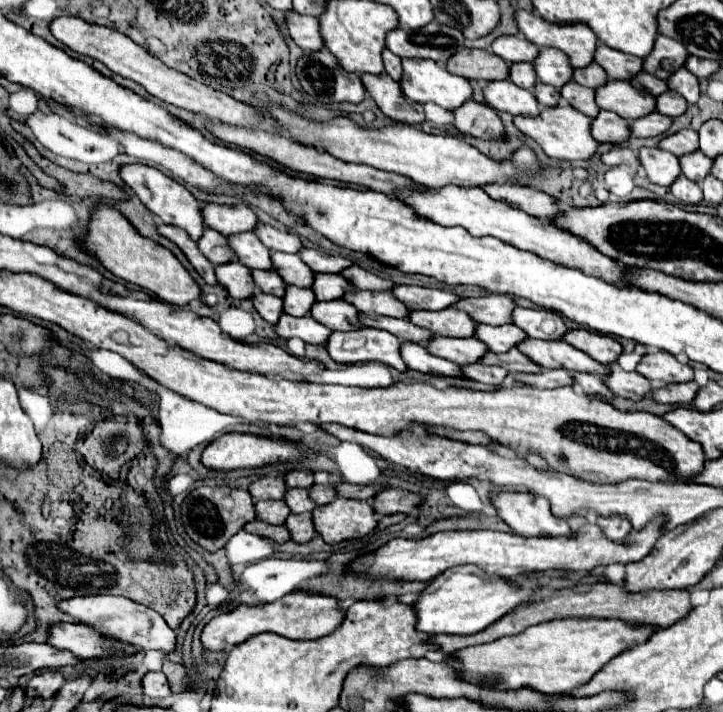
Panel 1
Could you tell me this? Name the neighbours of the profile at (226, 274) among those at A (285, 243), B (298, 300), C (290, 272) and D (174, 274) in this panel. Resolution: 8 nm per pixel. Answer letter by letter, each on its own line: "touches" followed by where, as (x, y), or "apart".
A: apart
B: apart
C: apart
D: apart

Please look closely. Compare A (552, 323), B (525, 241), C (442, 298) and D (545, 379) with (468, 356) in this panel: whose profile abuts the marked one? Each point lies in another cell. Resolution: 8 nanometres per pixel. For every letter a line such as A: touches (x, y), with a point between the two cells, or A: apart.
A: apart
B: apart
C: apart
D: apart

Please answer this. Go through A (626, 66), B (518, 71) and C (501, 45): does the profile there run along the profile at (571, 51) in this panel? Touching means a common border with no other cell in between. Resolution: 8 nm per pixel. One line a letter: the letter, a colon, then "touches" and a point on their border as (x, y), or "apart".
A: touches (594, 51)
B: apart
C: touches (529, 40)

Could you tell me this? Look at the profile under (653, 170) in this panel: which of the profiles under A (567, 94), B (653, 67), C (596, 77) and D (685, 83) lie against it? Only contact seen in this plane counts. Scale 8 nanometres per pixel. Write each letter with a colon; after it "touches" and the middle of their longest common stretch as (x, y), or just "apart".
A: apart
B: apart
C: apart
D: apart

